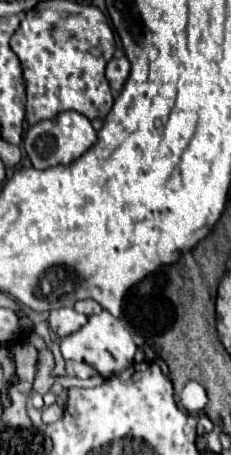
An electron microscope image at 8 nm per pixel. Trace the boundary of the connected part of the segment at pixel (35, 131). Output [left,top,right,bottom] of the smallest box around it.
[23,111,97,169]

